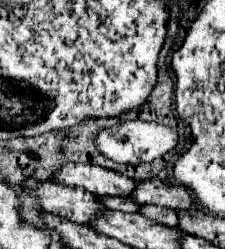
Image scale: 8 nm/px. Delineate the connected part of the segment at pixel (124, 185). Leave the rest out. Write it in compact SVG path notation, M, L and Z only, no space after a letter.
M64 163L62 167L56 169L54 181L68 187L82 187L94 195L122 195L122 197L130 195L136 185L134 179L94 163L92 165Z

